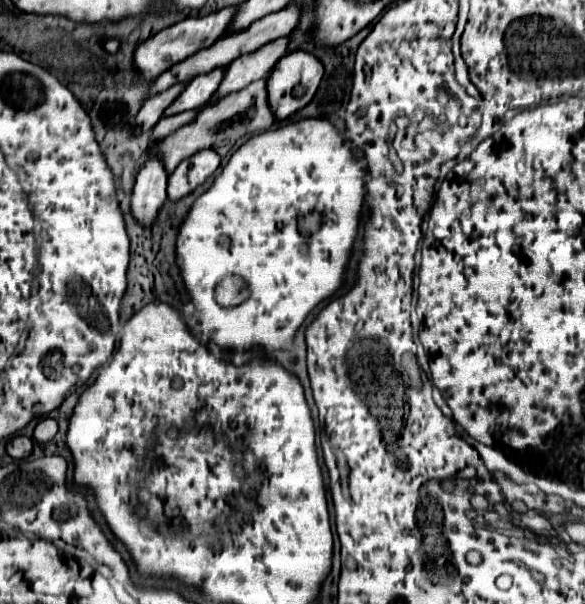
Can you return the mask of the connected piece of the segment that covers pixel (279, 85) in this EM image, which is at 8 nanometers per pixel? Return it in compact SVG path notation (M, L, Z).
M291 51L287 53L271 71L271 77L269 77L269 107L273 111L273 115L277 119L287 119L291 117L295 111L303 109L315 95L321 79L323 79L323 63L307 53L307 51Z

